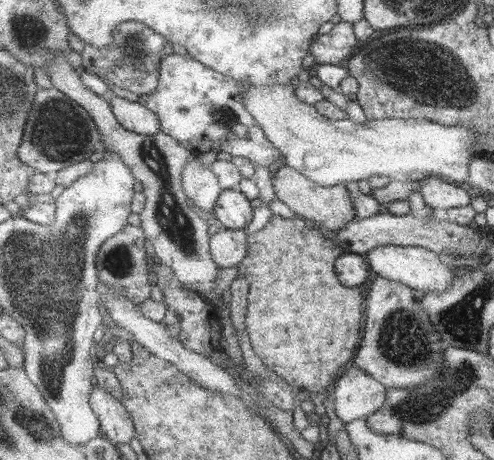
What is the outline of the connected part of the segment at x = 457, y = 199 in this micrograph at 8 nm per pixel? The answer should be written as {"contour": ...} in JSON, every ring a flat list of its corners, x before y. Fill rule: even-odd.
{"contour":[[437,176,423,177,420,193,428,209,433,208,441,213,471,204,472,190]]}

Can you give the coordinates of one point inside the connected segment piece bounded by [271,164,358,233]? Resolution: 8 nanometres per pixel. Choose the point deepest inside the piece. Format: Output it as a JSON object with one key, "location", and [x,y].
{"location":[332,207]}

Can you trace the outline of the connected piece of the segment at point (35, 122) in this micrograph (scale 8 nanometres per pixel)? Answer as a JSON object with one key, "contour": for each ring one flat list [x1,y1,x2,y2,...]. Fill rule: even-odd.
{"contour":[[41,88,25,126,18,155,37,172,56,175,61,169,87,161,102,147,100,130,84,107,74,102,61,90]]}

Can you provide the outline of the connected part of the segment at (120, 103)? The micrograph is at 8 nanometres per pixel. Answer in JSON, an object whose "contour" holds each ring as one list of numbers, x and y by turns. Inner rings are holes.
{"contour":[[114,96,110,101,117,120,127,129,136,134,153,136,162,130,161,121,148,107,138,101,129,102,125,98]]}

